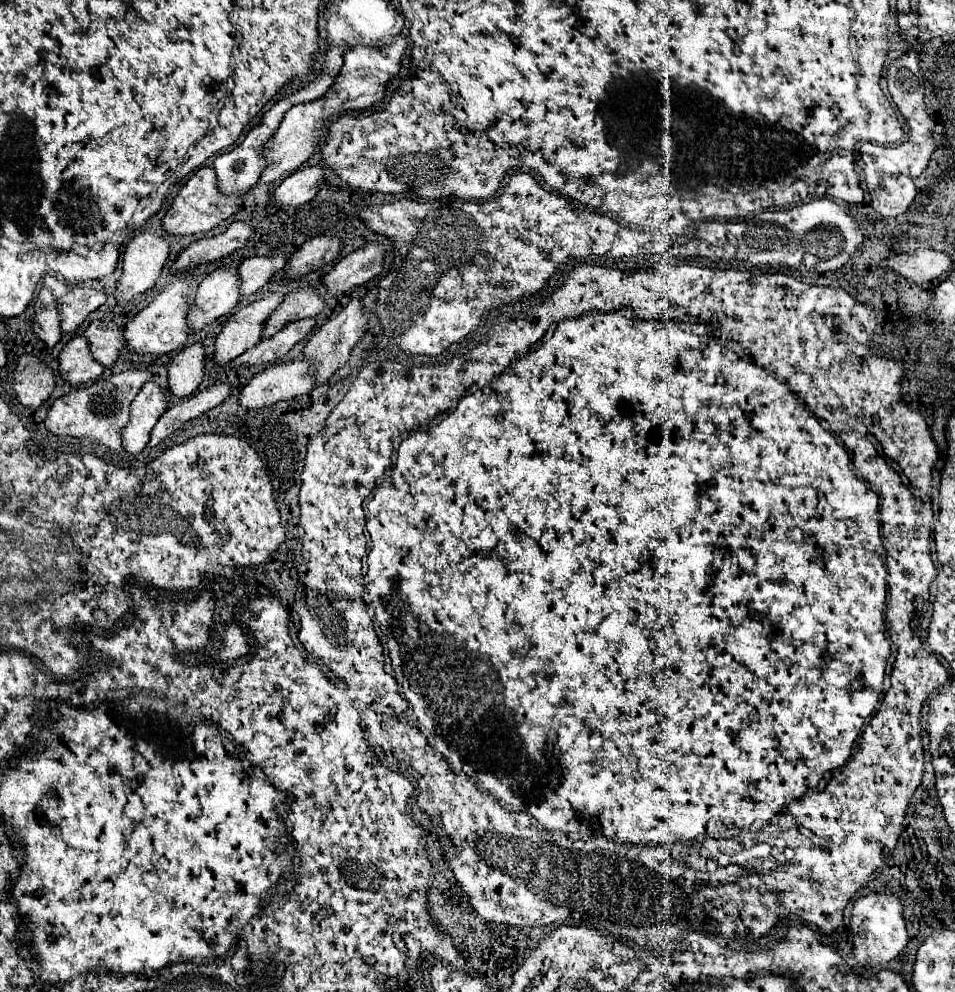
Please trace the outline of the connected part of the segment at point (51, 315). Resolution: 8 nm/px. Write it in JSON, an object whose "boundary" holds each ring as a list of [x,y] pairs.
{"boundary":[[[41,288],[37,302],[35,302],[35,320],[33,332],[37,338],[47,346],[53,348],[61,340],[61,326],[59,326],[59,310],[55,306],[53,294],[47,288]]]}

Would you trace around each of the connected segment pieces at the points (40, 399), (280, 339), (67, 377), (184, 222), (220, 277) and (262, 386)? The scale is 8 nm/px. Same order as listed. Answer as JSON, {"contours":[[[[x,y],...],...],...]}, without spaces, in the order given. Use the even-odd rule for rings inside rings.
{"contours":[[[[23,354],[17,360],[15,368],[15,380],[13,380],[13,390],[17,400],[25,408],[39,408],[53,392],[55,388],[55,376],[51,368],[41,362],[37,356]]],[[[305,318],[305,320],[297,320],[291,322],[289,326],[285,326],[281,332],[277,332],[271,338],[263,338],[257,346],[249,348],[245,354],[241,354],[239,358],[235,358],[229,368],[241,368],[241,366],[269,366],[279,362],[283,356],[287,356],[287,352],[303,338],[309,336],[309,332],[315,326],[315,318]]],[[[73,336],[59,354],[61,378],[73,386],[85,384],[89,380],[99,380],[103,370],[105,368],[91,358],[85,336]]],[[[199,168],[189,182],[181,188],[179,196],[173,200],[171,208],[163,216],[163,230],[171,236],[191,236],[191,234],[201,234],[201,232],[211,232],[219,222],[227,220],[229,216],[235,214],[239,208],[241,198],[235,196],[225,196],[217,190],[217,180],[213,168]]],[[[235,268],[215,270],[205,276],[187,310],[189,334],[197,334],[207,324],[229,314],[239,302],[239,276]]],[[[307,360],[269,366],[267,370],[255,374],[241,390],[239,404],[249,410],[259,410],[281,400],[291,400],[295,396],[311,392],[315,380],[311,380],[313,376],[309,376],[309,368],[311,364],[307,364]]]]}

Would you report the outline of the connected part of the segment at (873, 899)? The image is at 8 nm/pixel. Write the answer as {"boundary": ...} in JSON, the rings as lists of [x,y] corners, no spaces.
{"boundary":[[[873,892],[855,900],[851,916],[851,932],[853,932],[853,956],[859,966],[877,968],[883,966],[885,962],[895,960],[909,940],[899,898],[893,894]]]}

